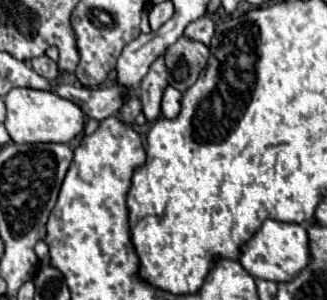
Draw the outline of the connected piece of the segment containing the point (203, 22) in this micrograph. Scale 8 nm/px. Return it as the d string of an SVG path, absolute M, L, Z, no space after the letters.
M202 16L194 22L190 22L190 26L186 26L186 36L200 40L202 44L210 44L210 38L214 36L214 22L210 16Z

